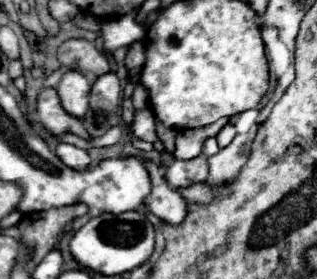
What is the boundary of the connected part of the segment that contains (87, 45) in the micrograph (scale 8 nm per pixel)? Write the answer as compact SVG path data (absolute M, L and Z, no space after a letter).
M66 40L58 48L58 62L96 76L108 72L108 58L88 40Z

